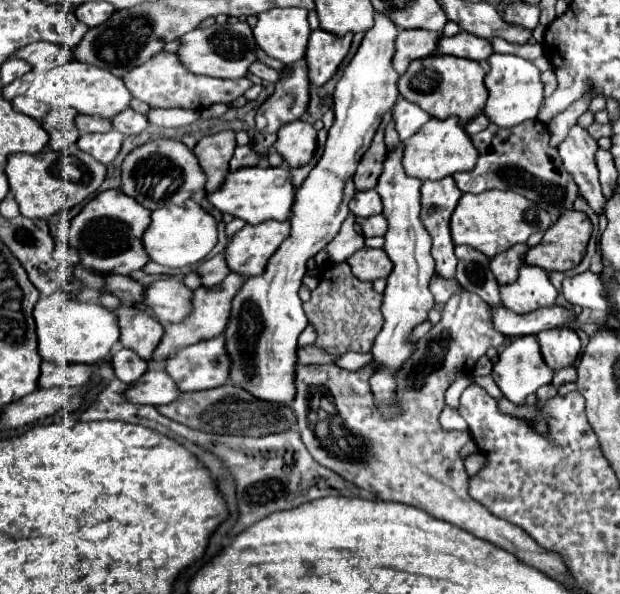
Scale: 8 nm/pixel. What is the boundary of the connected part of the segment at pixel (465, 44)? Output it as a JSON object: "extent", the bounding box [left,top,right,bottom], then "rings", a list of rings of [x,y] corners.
{"extent":[438,31,492,61],"rings":[[[460,31],[452,37],[440,35],[438,39],[438,53],[442,55],[454,55],[454,57],[466,57],[466,59],[474,59],[474,61],[484,61],[492,55],[492,47],[490,41],[474,37],[466,31]]]}

